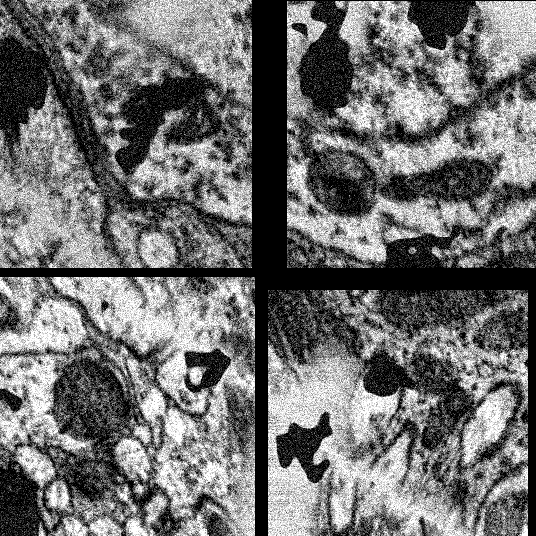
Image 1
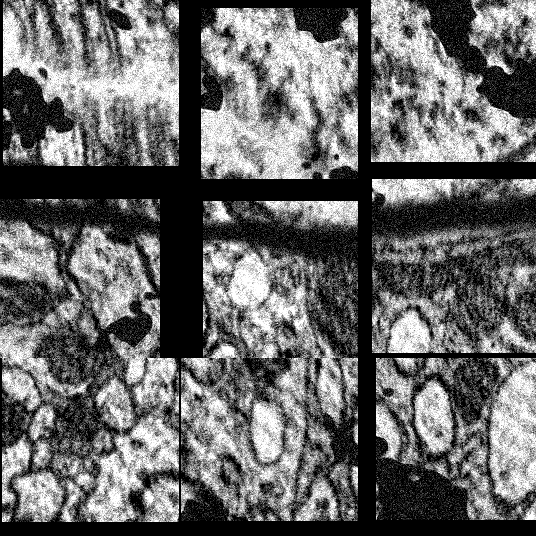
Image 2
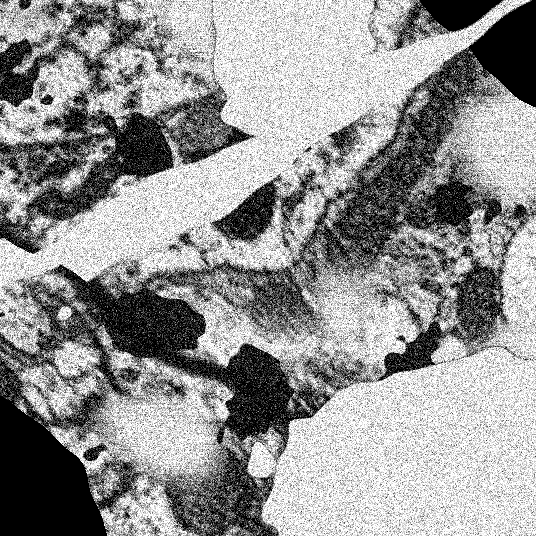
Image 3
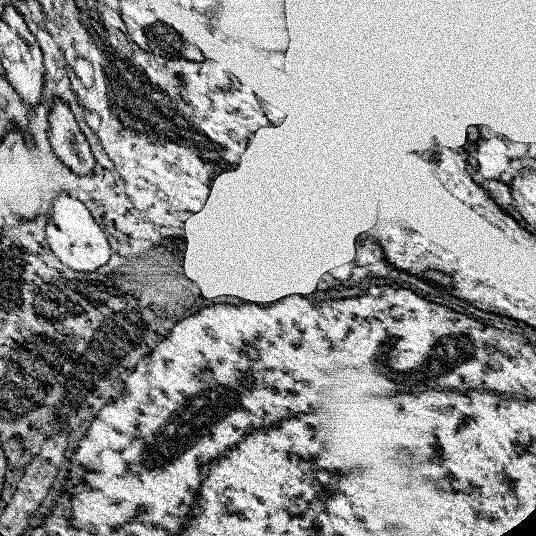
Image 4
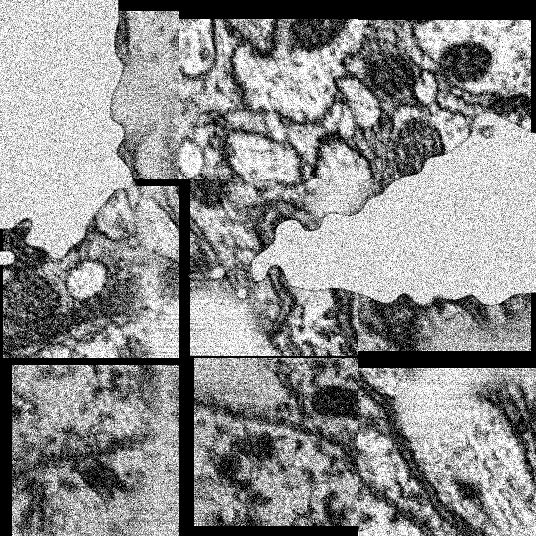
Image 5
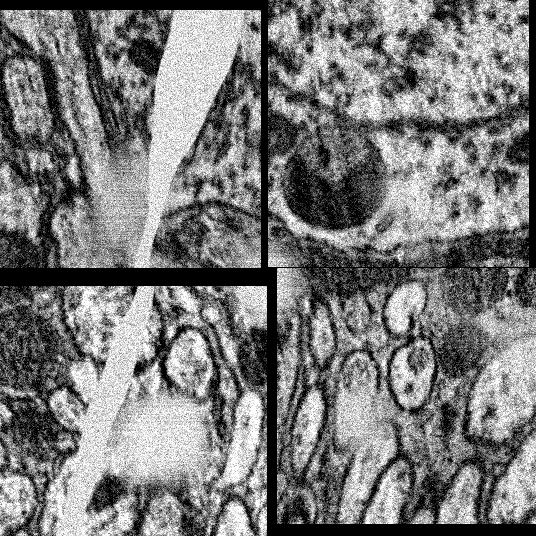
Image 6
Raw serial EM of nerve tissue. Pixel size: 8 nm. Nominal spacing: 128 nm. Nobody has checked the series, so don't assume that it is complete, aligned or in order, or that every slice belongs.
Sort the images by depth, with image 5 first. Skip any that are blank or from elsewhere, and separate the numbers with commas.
5, 6, 2, 3, 1, 4

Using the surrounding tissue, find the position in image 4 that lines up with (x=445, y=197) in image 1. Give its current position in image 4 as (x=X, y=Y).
(x=154, y=436)

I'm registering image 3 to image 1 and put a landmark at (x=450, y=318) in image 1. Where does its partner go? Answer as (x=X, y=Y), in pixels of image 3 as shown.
(x=405, y=218)

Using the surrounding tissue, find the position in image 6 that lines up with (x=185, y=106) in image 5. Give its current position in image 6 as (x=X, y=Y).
(x=248, y=456)

